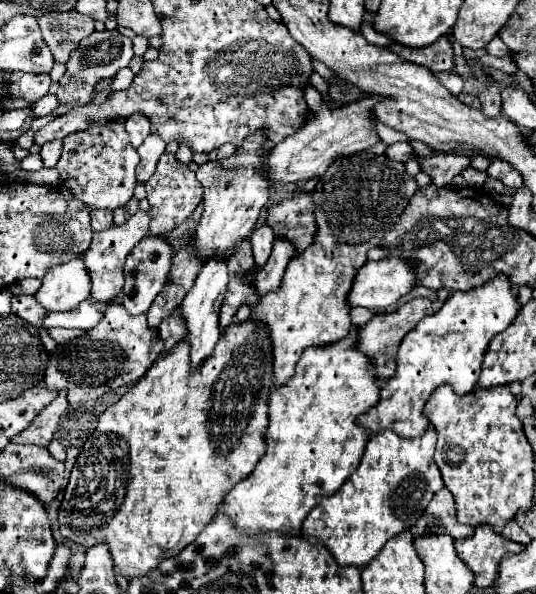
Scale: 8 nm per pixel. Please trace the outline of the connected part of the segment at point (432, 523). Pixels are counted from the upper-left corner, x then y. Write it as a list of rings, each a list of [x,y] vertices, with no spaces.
[[[443,488],[439,492],[435,492],[435,496],[431,498],[423,516],[411,528],[411,534],[413,536],[449,534],[453,538],[467,538],[473,534],[473,530],[475,530],[473,526],[463,526],[455,518],[455,498],[447,488]]]

